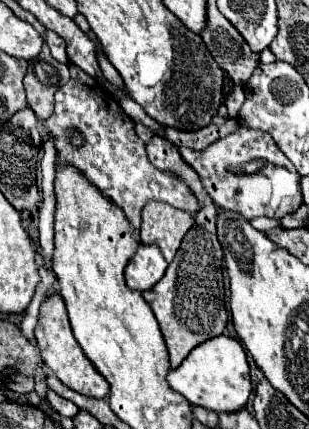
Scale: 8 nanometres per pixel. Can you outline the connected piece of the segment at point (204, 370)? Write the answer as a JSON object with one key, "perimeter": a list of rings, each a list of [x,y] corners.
{"perimeter":[[[226,335],[208,339],[206,343],[198,345],[186,357],[186,363],[168,373],[168,383],[176,393],[184,395],[192,405],[200,405],[216,413],[240,411],[248,403],[248,397],[252,393],[252,379],[250,379],[246,351],[236,339]]]}

